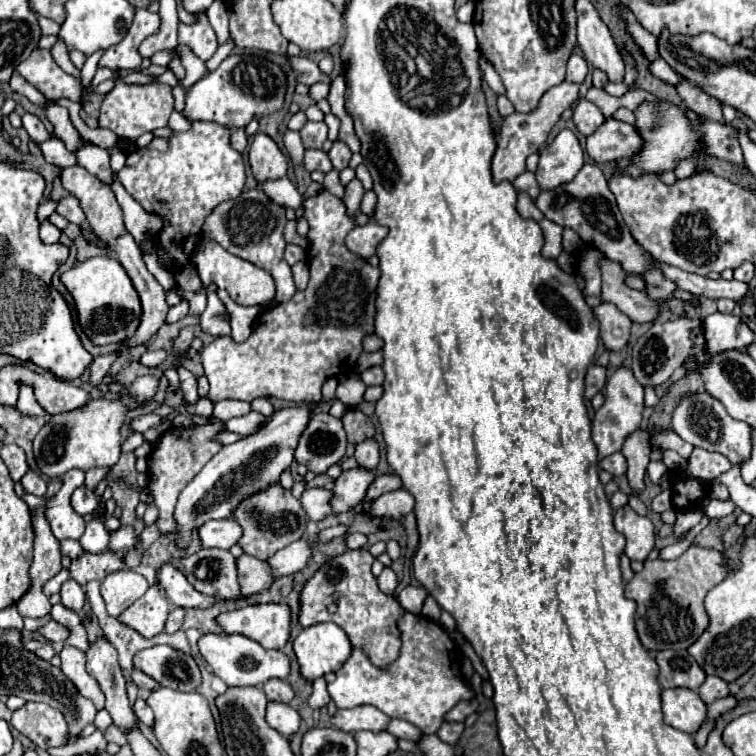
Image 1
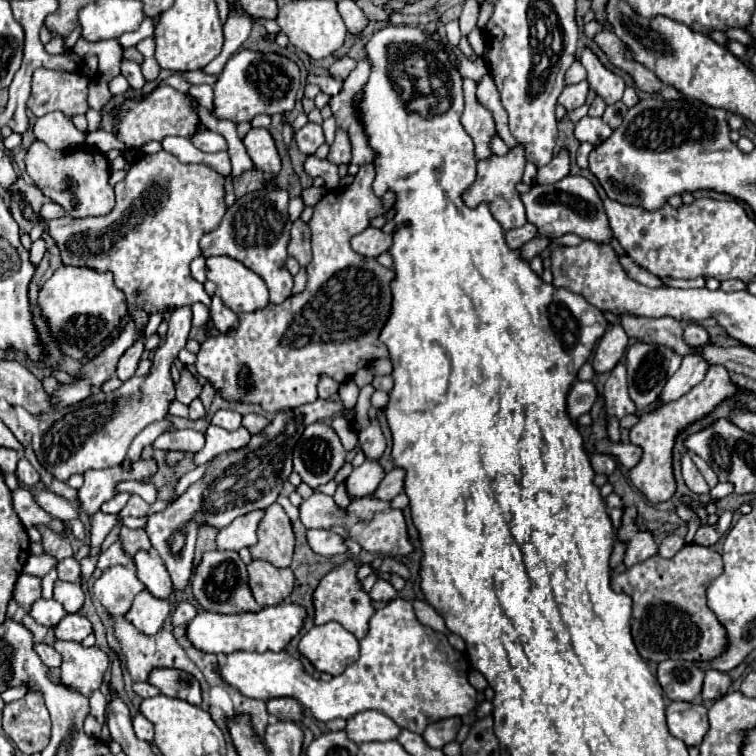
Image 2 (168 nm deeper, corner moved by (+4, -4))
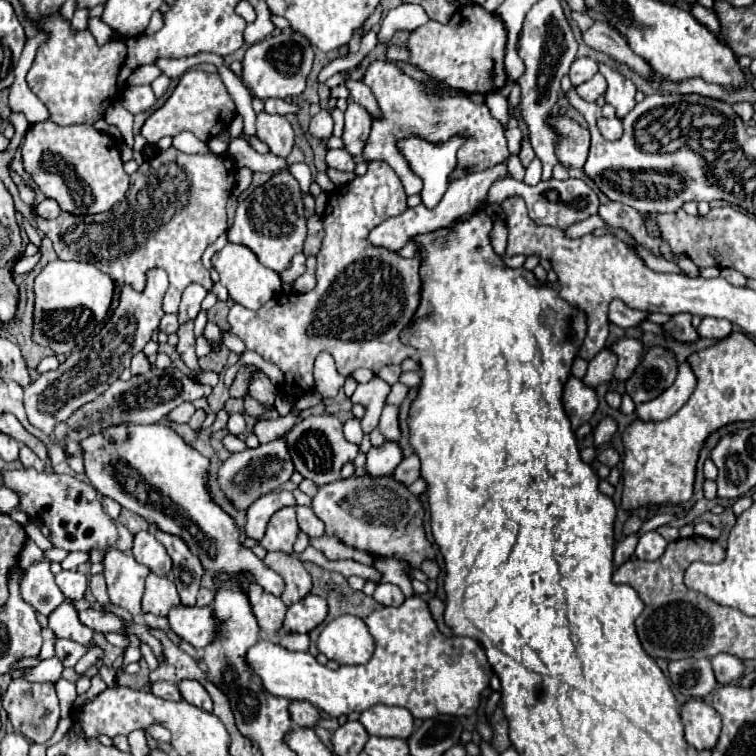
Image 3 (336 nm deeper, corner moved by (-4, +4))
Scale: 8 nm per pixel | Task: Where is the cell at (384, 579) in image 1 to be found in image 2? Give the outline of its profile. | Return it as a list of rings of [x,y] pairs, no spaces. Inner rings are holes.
[[[377,580],[369,594],[375,602],[389,602],[389,600],[397,598],[397,590],[387,580]]]

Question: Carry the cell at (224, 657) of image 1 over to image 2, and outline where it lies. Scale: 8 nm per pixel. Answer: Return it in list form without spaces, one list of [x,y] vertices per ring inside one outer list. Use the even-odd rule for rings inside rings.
[[[403,598],[391,600],[385,608],[373,614],[369,634],[361,640],[359,660],[329,682],[315,680],[305,674],[301,662],[285,650],[263,654],[237,650],[227,654],[225,662],[215,666],[215,672],[225,684],[237,688],[249,698],[295,698],[321,722],[333,718],[347,720],[357,712],[377,710],[395,720],[401,728],[423,734],[431,722],[465,716],[477,706],[477,692],[467,680],[467,656],[453,648],[451,664],[451,644],[447,642],[447,636],[425,628],[415,618],[411,602]]]

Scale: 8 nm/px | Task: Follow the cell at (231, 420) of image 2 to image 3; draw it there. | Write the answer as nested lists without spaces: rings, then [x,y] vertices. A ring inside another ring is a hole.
[[[233,414],[233,416],[229,418],[229,422],[227,422],[227,430],[229,430],[231,434],[235,434],[235,436],[243,434],[243,432],[247,430],[247,424],[245,424],[243,414]]]

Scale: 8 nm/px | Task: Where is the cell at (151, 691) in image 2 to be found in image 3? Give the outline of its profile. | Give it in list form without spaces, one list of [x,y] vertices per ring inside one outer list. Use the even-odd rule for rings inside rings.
[[[157,682],[157,684],[151,684],[151,692],[163,700],[181,700],[181,692],[175,684],[169,684],[169,682]]]

